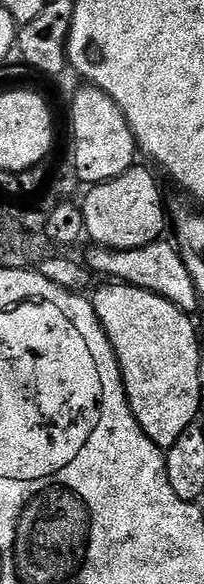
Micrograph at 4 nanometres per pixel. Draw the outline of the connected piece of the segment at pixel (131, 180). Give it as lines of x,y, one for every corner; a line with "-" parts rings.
137,163
122,175
87,190
82,208
84,232
89,242
92,240
106,249
133,249
146,247
165,236
166,201
164,205
160,185
156,182
157,174
151,168
143,169
142,165

